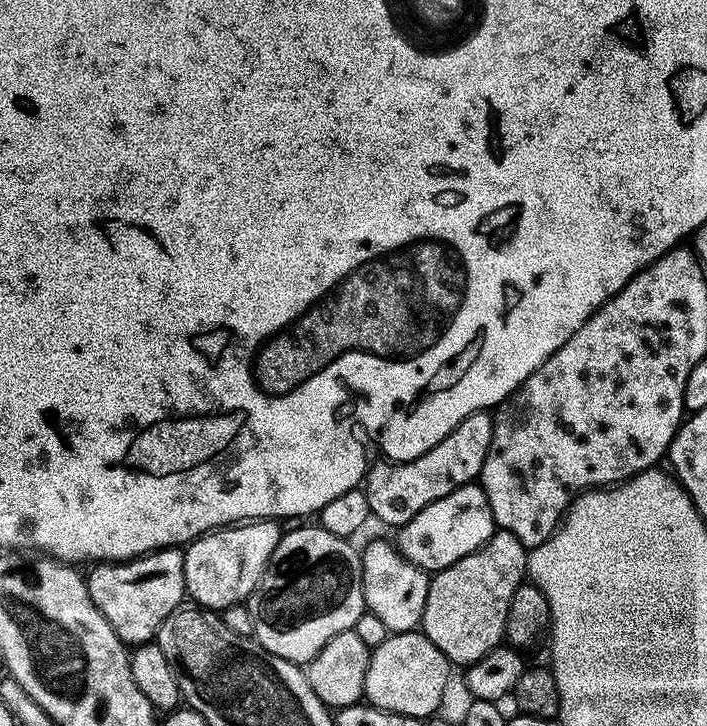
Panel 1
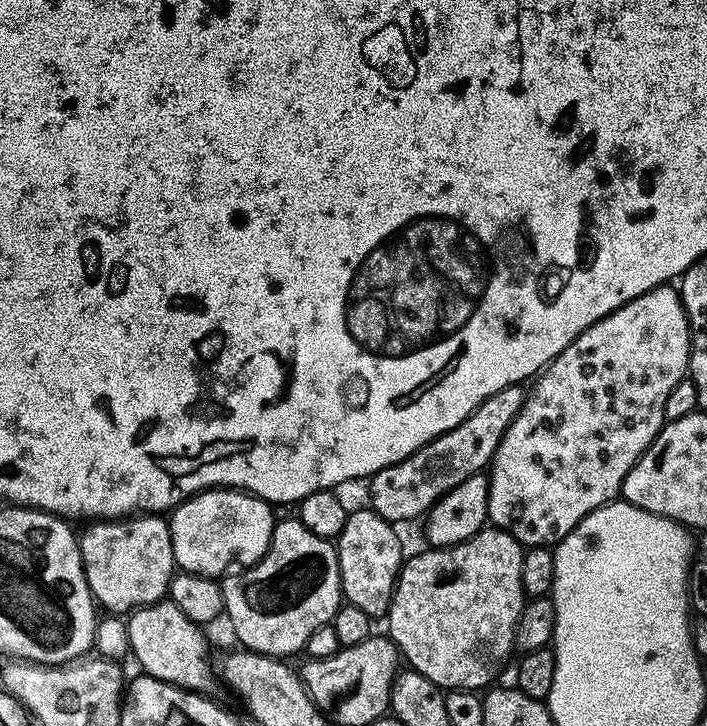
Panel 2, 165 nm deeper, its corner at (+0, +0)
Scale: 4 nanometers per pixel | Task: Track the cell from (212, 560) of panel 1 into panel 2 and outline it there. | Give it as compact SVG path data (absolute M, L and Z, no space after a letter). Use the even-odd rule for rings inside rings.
M213 490L185 499L170 516L177 569L190 576L216 580L229 575L235 564L241 564L244 570L261 564L278 523L278 516L272 512L273 505L268 501L239 490Z

